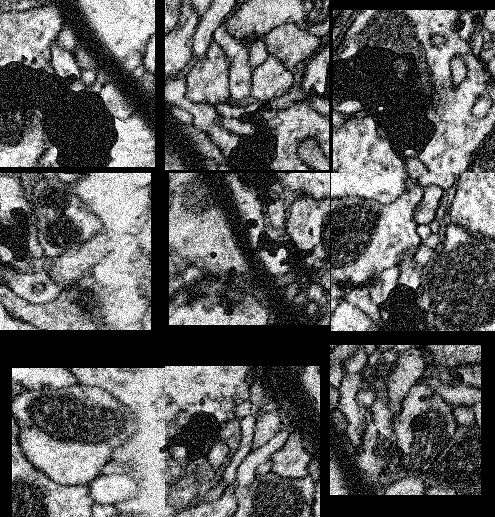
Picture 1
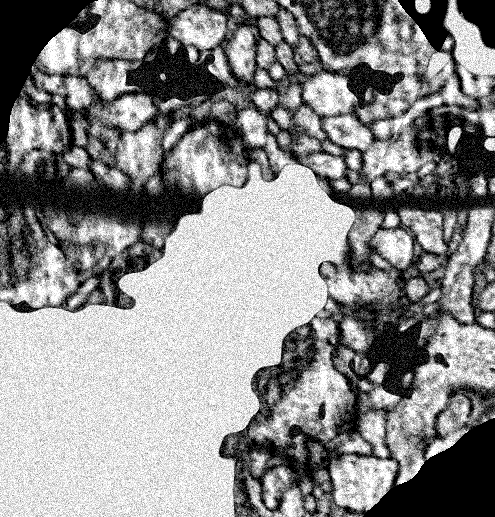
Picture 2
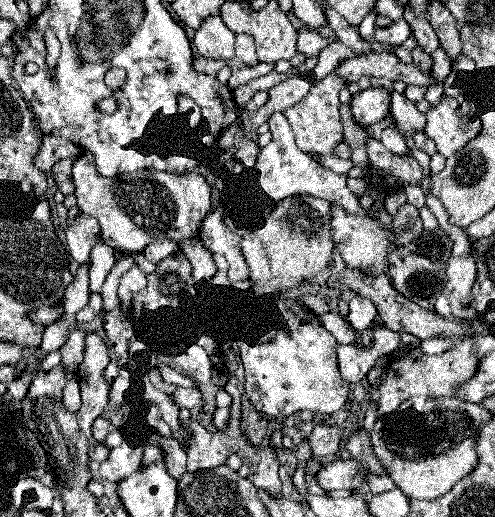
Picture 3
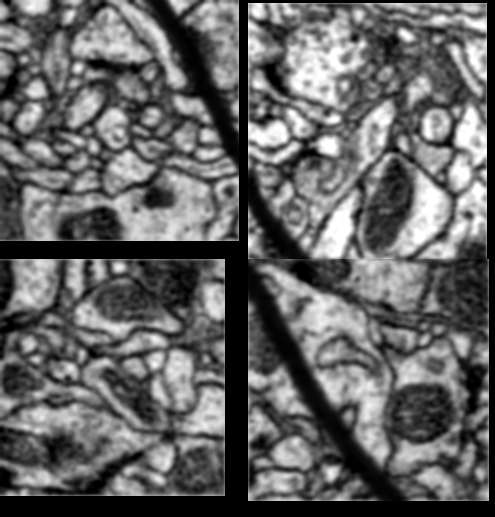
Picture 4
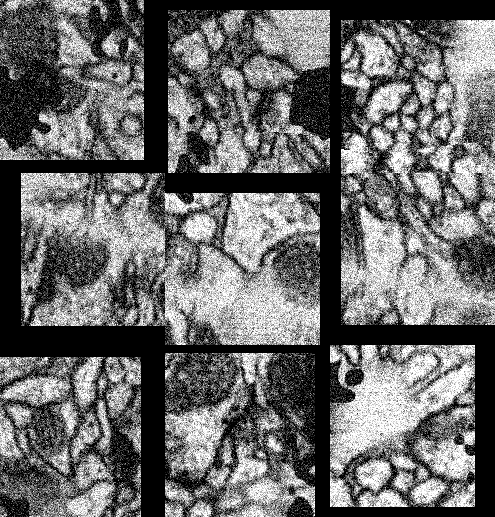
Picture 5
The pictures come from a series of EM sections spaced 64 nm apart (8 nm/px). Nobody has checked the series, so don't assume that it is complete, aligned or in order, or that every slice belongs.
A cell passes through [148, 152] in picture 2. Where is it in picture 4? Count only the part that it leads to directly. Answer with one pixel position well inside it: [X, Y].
[55, 61]

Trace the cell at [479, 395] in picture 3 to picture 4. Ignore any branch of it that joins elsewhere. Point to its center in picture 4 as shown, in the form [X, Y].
[327, 256]

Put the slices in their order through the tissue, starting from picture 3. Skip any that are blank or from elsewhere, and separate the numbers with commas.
3, 1, 4, 5, 2

